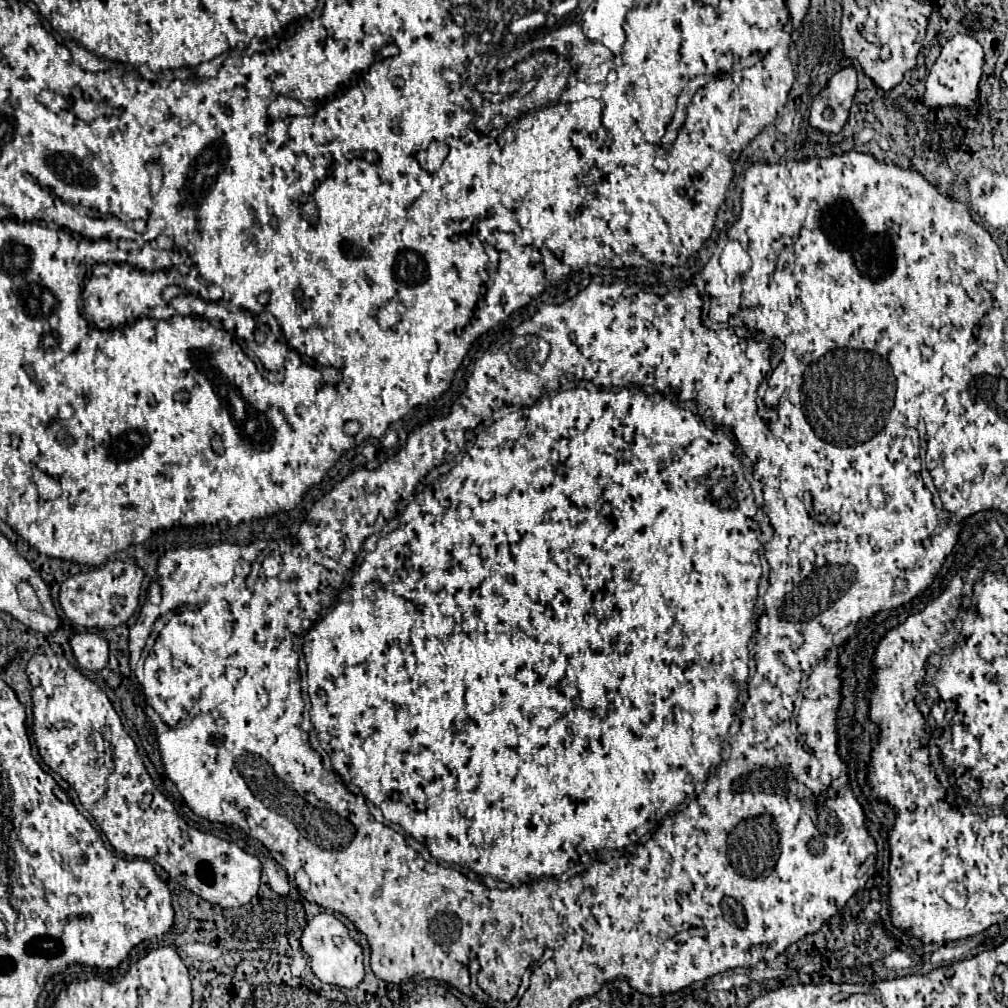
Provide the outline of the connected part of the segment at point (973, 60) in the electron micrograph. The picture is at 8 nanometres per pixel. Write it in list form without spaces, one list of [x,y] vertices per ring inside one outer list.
[[[956,34],[952,40],[948,40],[942,48],[942,54],[930,68],[928,80],[926,80],[926,94],[924,102],[928,108],[940,108],[940,106],[966,106],[970,112],[976,112],[978,108],[978,82],[982,74],[982,60],[984,52],[982,46],[964,34]]]

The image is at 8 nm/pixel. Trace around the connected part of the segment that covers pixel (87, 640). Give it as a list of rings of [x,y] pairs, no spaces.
[[[72,632],[68,636],[72,652],[84,670],[102,670],[108,664],[108,642],[94,632]]]

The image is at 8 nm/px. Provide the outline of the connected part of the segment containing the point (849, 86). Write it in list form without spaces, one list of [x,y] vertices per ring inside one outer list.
[[[846,66],[836,72],[828,86],[814,98],[810,124],[822,132],[840,132],[848,120],[848,110],[856,92],[856,68]]]

